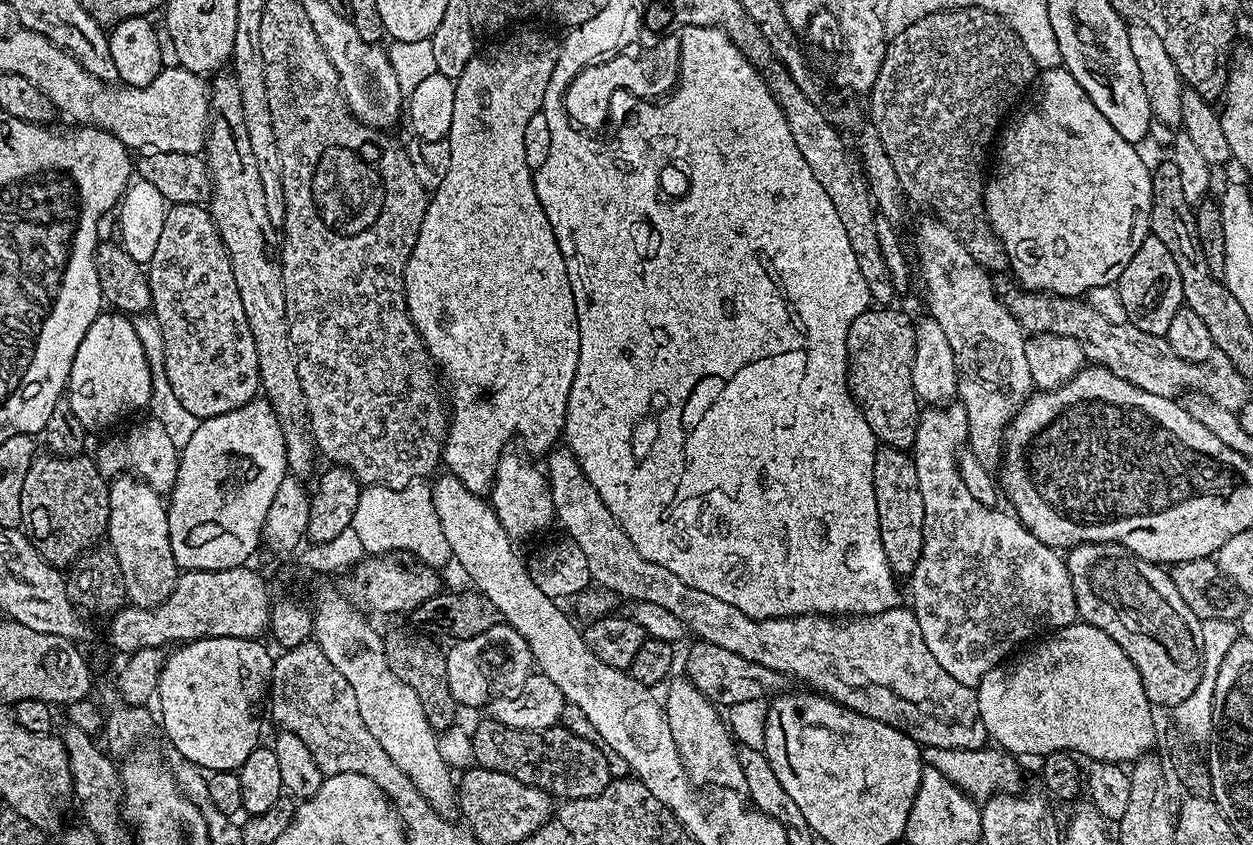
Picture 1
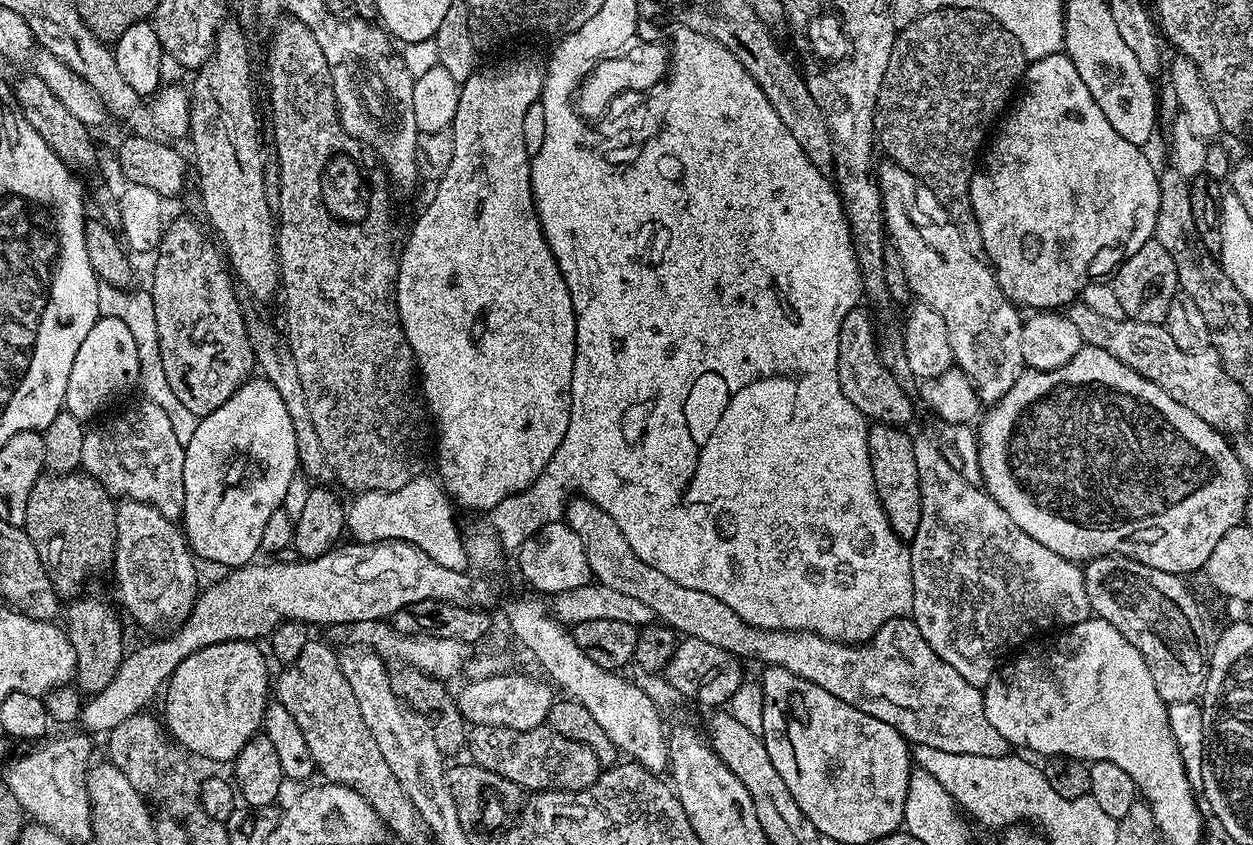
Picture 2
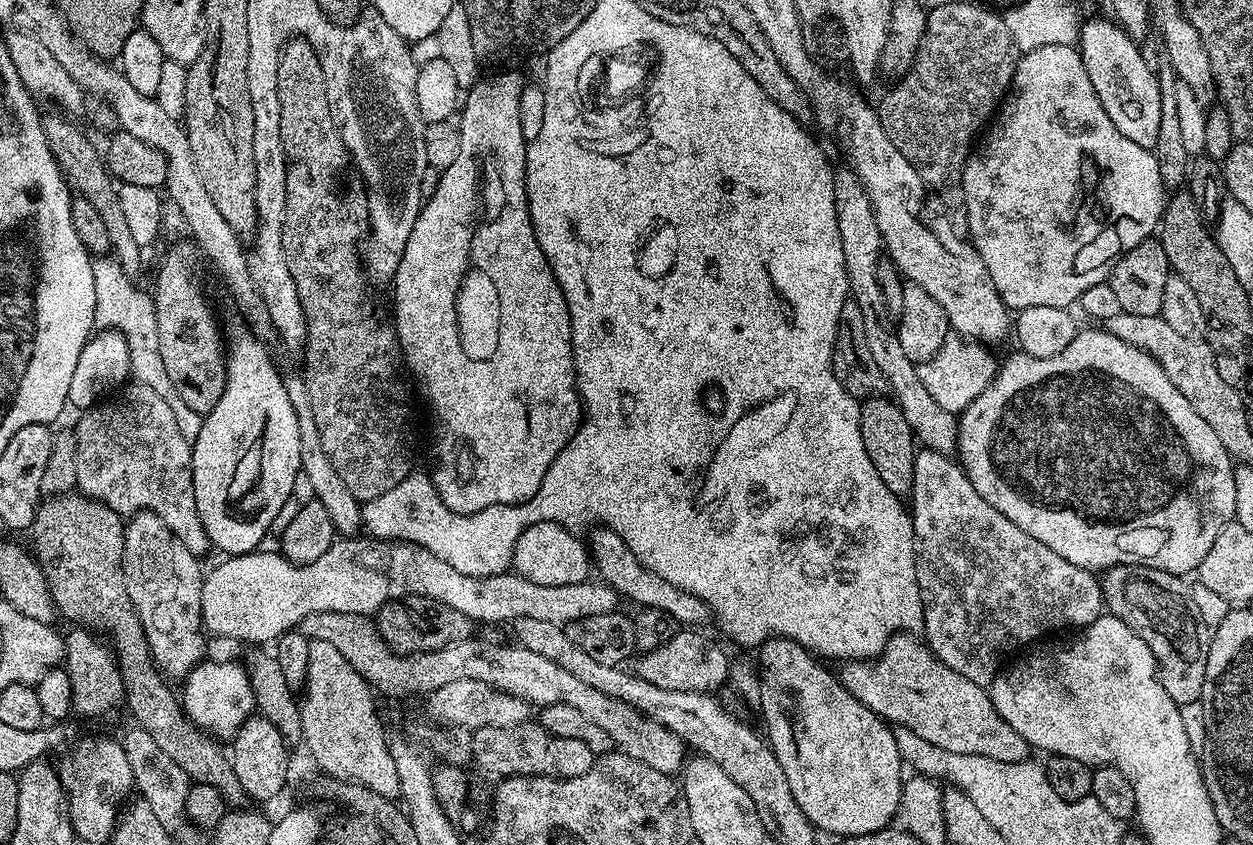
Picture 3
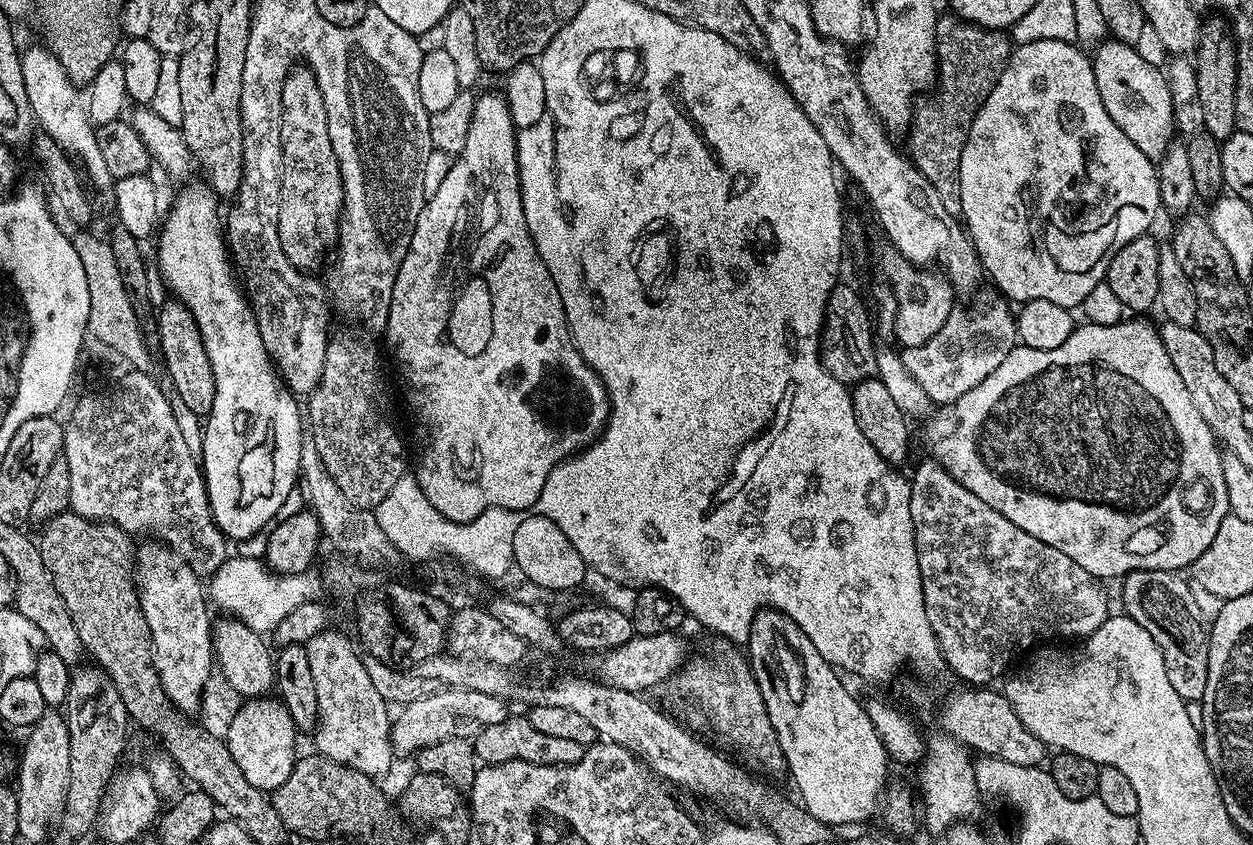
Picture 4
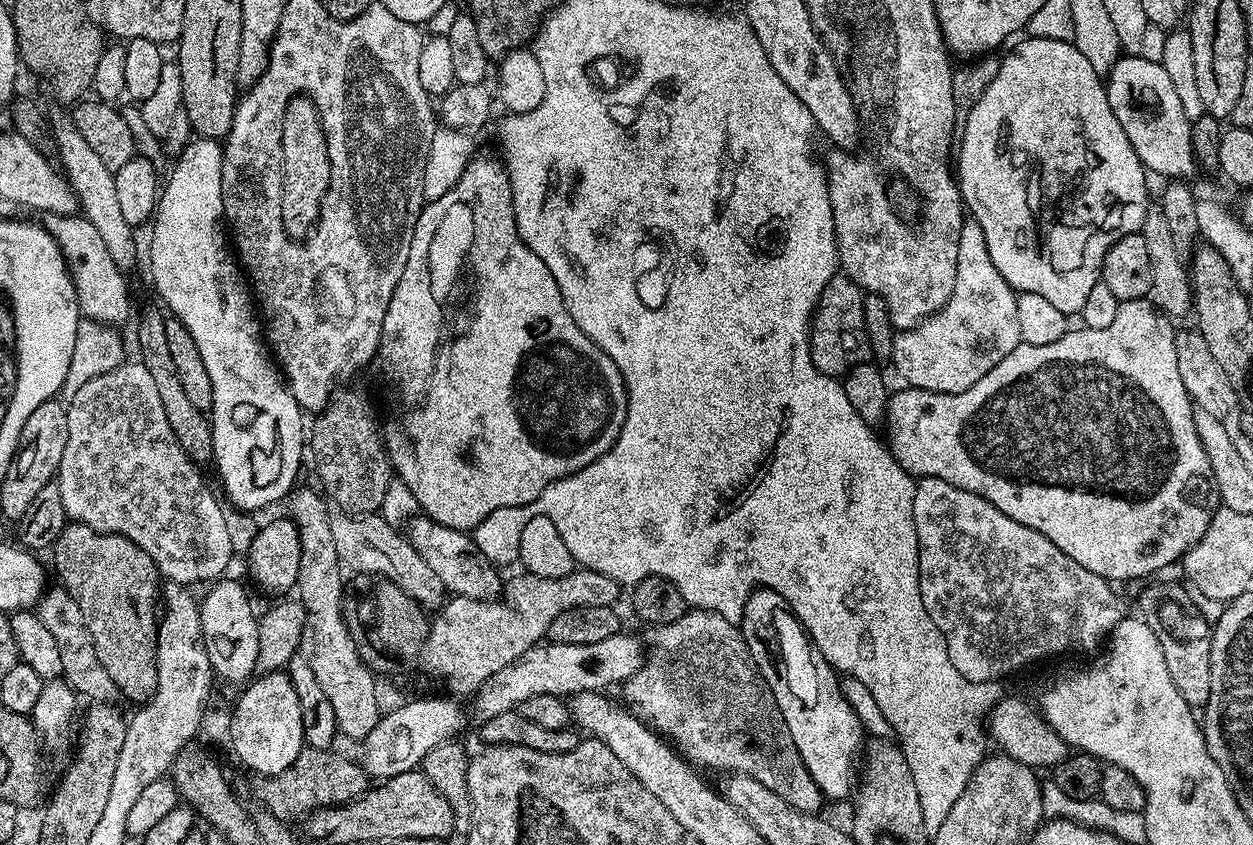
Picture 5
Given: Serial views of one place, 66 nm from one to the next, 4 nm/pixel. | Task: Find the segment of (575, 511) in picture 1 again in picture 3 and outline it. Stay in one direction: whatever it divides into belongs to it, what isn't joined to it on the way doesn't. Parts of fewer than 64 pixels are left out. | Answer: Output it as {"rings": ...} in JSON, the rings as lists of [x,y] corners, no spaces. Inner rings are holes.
{"rings":[[[596,526],[591,529],[590,535],[591,563],[596,572],[600,571],[599,579],[609,584],[625,601],[633,600],[640,608],[662,610],[682,626],[704,626],[700,624],[710,620],[709,606],[702,602],[702,598],[694,598],[694,594],[678,590],[678,586],[670,586],[666,578],[658,578],[658,574],[642,566],[642,562],[630,550],[630,546],[626,546],[626,542],[622,542],[622,538],[614,534],[614,530]],[[897,632],[889,638],[875,660],[849,660],[841,668],[844,669],[838,672],[838,679],[844,688],[850,690],[850,694],[854,694],[854,698],[858,698],[862,706],[869,708],[875,716],[889,725],[914,730],[914,734],[919,737],[926,738],[943,750],[954,751],[955,754],[982,755],[994,758],[997,762],[1010,763],[1022,763],[1029,759],[1030,746],[1024,741],[1022,734],[1018,734],[1018,730],[1010,726],[1010,722],[1000,717],[989,689],[950,670],[950,666],[943,664],[919,635]]]}

